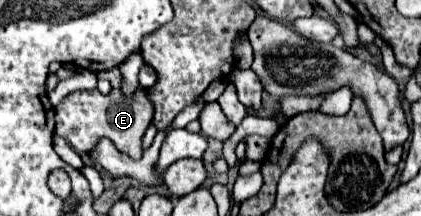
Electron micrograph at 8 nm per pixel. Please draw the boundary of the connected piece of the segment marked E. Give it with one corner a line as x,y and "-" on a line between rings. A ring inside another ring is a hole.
122,76
108,78
112,84
110,94
100,94
94,90
78,90
68,94
56,108
56,134
70,142
70,146
80,154
90,154
100,138
108,138
122,154
138,160
142,156
142,136
152,122
154,104
148,98
148,90
138,86
132,98
122,94

